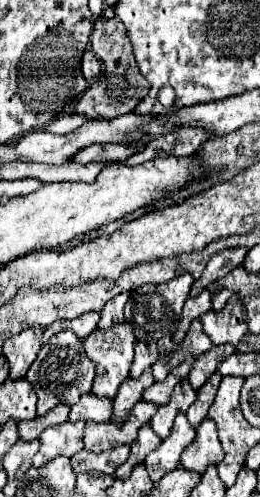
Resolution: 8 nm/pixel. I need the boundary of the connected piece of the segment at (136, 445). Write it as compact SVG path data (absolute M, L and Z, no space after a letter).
M143 425L143 427L139 429L137 439L131 443L131 453L129 453L127 461L125 461L123 465L119 465L119 467L117 467L115 477L119 477L119 479L129 477L131 469L133 469L135 465L143 463L143 461L145 461L145 457L147 457L153 449L157 449L157 445L159 445L159 443L161 443L161 437L159 437L159 435L157 435L149 425Z

